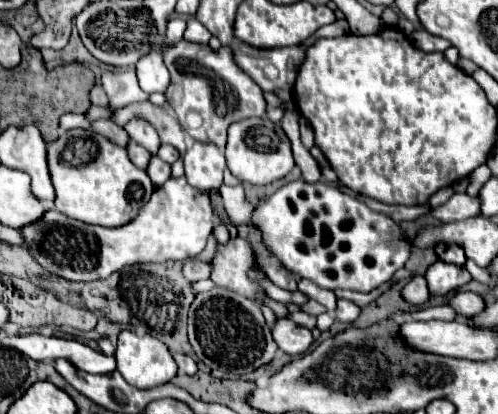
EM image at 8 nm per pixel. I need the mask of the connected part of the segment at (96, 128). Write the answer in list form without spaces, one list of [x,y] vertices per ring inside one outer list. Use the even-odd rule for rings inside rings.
[[[97,120],[97,122],[93,122],[93,132],[103,134],[105,138],[109,138],[111,142],[115,142],[115,144],[119,144],[123,148],[129,142],[129,134],[121,126],[117,126],[117,124],[109,122],[109,120]]]

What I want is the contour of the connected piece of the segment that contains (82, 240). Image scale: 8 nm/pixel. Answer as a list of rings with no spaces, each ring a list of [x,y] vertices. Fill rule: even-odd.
[[[169,178],[153,192],[151,200],[139,210],[139,216],[125,226],[91,226],[51,208],[41,216],[41,222],[23,226],[21,234],[25,248],[47,272],[71,282],[91,282],[107,278],[129,264],[195,258],[205,248],[211,230],[213,208],[209,196],[193,190],[185,178]]]

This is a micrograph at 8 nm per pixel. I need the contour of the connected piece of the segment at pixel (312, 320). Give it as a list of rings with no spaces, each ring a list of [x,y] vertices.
[[[298,311],[291,313],[288,316],[288,319],[294,321],[296,324],[299,324],[300,326],[304,326],[310,330],[316,327],[316,317],[312,316],[308,313],[305,313],[303,311]]]

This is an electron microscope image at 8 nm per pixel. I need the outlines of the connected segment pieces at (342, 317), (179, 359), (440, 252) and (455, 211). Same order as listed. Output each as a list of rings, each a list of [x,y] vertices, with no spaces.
[[[337,300],[337,310],[335,310],[335,316],[339,322],[347,322],[351,324],[357,316],[359,316],[361,308],[349,300]]]
[[[176,354],[174,360],[178,366],[177,374],[193,376],[197,373],[198,367],[193,358],[185,354]]]
[[[435,246],[435,252],[443,262],[453,262],[457,266],[463,266],[467,260],[461,246]]]
[[[455,192],[443,206],[433,208],[431,216],[435,216],[441,222],[457,222],[471,216],[477,216],[481,212],[481,198],[471,198],[467,192]]]

